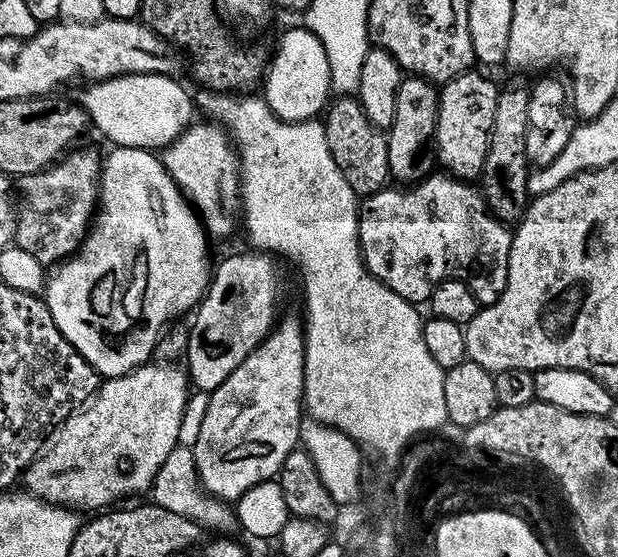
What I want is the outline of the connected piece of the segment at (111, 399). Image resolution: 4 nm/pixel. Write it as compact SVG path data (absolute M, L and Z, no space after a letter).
M148 361L128 375L104 378L98 391L75 414L55 428L42 452L23 472L21 483L27 486L24 488L36 499L68 509L107 509L118 504L115 502L126 495L135 495L138 491L150 492L151 482L157 477L157 469L161 469L165 457L169 457L169 453L180 446L181 417L185 413L188 394L186 370L173 363Z

